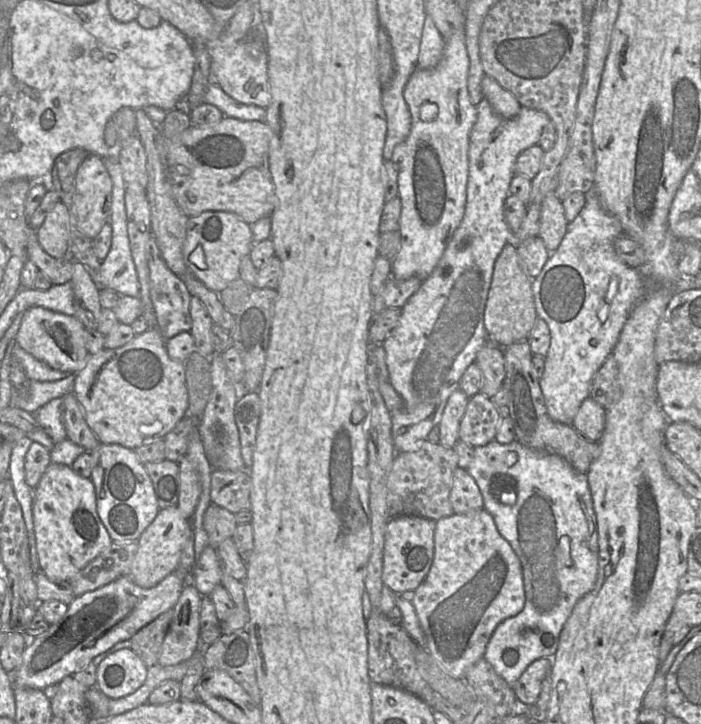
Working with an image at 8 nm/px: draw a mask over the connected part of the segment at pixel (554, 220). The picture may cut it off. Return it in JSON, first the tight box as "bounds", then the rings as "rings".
{"bounds":[539,192,568,253],"rings":[[[554,192],[543,200],[540,210],[539,237],[552,253],[559,247],[568,226],[562,201]]]}

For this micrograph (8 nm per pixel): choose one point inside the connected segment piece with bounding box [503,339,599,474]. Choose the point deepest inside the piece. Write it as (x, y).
(533, 427)

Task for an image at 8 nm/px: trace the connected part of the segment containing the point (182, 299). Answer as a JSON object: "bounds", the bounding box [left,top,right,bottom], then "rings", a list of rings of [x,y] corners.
{"bounds":[145,237,192,340],"rings":[[[151,237],[146,243],[145,252],[149,268],[150,298],[157,320],[157,329],[165,340],[181,332],[190,332],[192,326],[190,316],[191,294],[185,282],[168,268],[154,237]]]}

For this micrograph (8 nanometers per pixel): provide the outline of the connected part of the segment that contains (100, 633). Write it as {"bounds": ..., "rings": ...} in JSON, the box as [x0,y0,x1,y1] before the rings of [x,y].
{"bounds":[9,570,185,690],"rings":[[[176,570],[152,588],[139,587],[124,575],[105,586],[76,596],[64,612],[50,621],[39,637],[27,644],[19,666],[13,673],[9,673],[12,675],[13,683],[22,687],[44,690],[50,685],[58,684],[63,678],[72,676],[92,662],[97,655],[106,652],[118,642],[130,640],[141,628],[173,608],[185,584],[185,578]]]}

